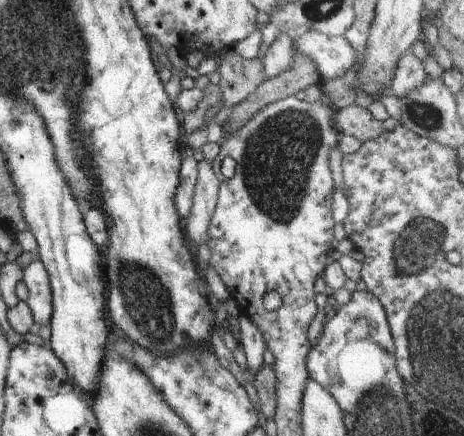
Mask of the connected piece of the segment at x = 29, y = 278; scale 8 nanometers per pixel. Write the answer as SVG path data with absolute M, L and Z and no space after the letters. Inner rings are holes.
M35 260L23 270L22 280L28 289L27 305L38 324L50 326L53 315L52 289L46 267Z

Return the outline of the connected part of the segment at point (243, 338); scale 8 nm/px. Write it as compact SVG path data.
M240 314L240 345L244 348L248 368L256 374L257 370L263 365L263 354L266 352L266 345L262 331L246 315Z

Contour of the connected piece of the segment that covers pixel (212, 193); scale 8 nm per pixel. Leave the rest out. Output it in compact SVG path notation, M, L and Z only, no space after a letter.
M210 161L197 163L197 181L192 198L191 213L186 220L184 230L186 238L198 245L208 240L208 225L217 205L219 180L214 174Z

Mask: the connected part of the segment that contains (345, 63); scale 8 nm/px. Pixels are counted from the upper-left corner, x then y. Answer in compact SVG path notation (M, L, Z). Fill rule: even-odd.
M310 31L303 37L292 39L294 49L308 55L324 79L345 75L357 63L357 54L348 39L331 37L318 31Z

